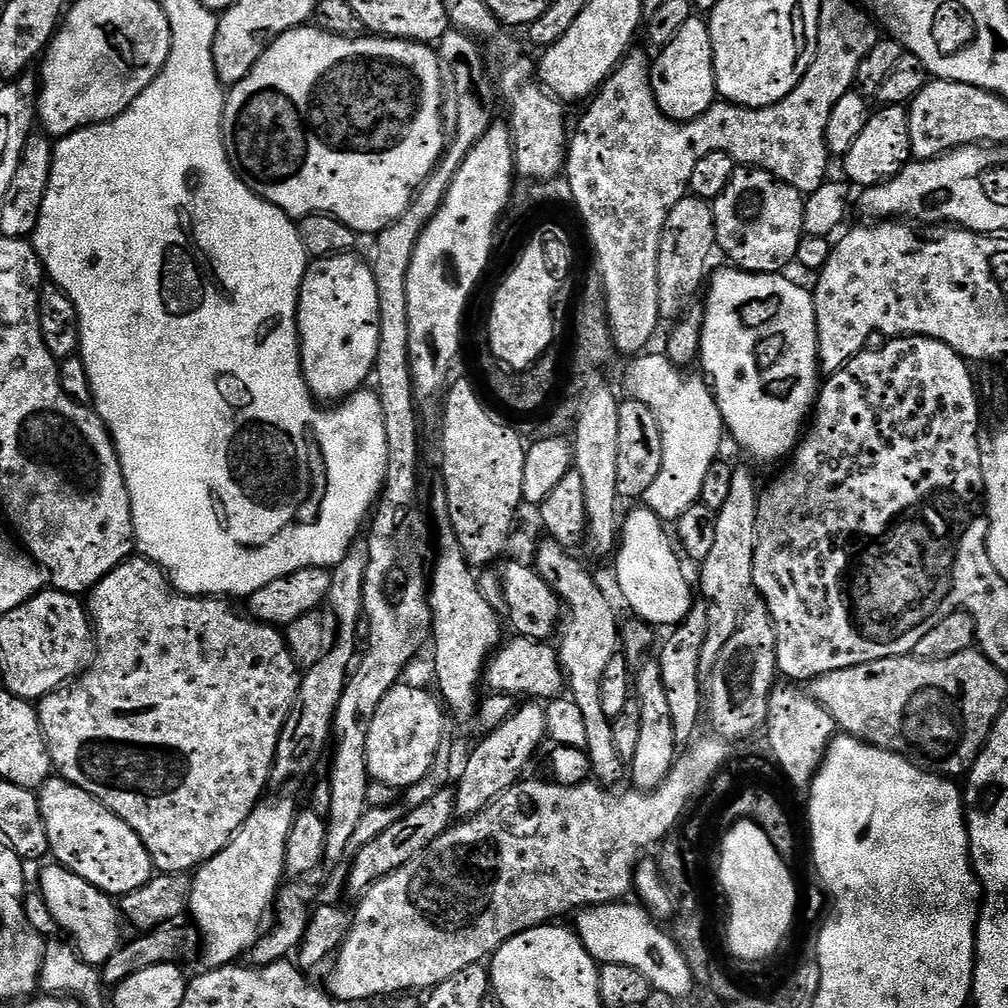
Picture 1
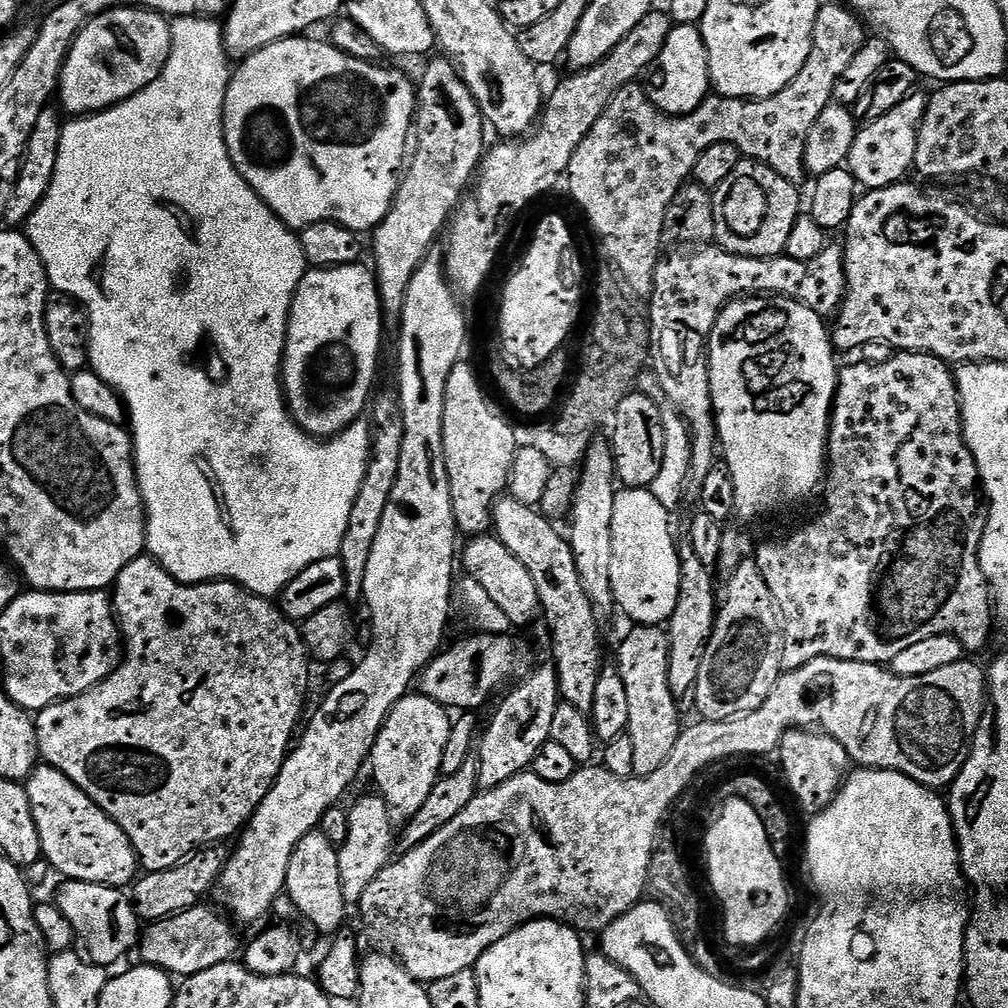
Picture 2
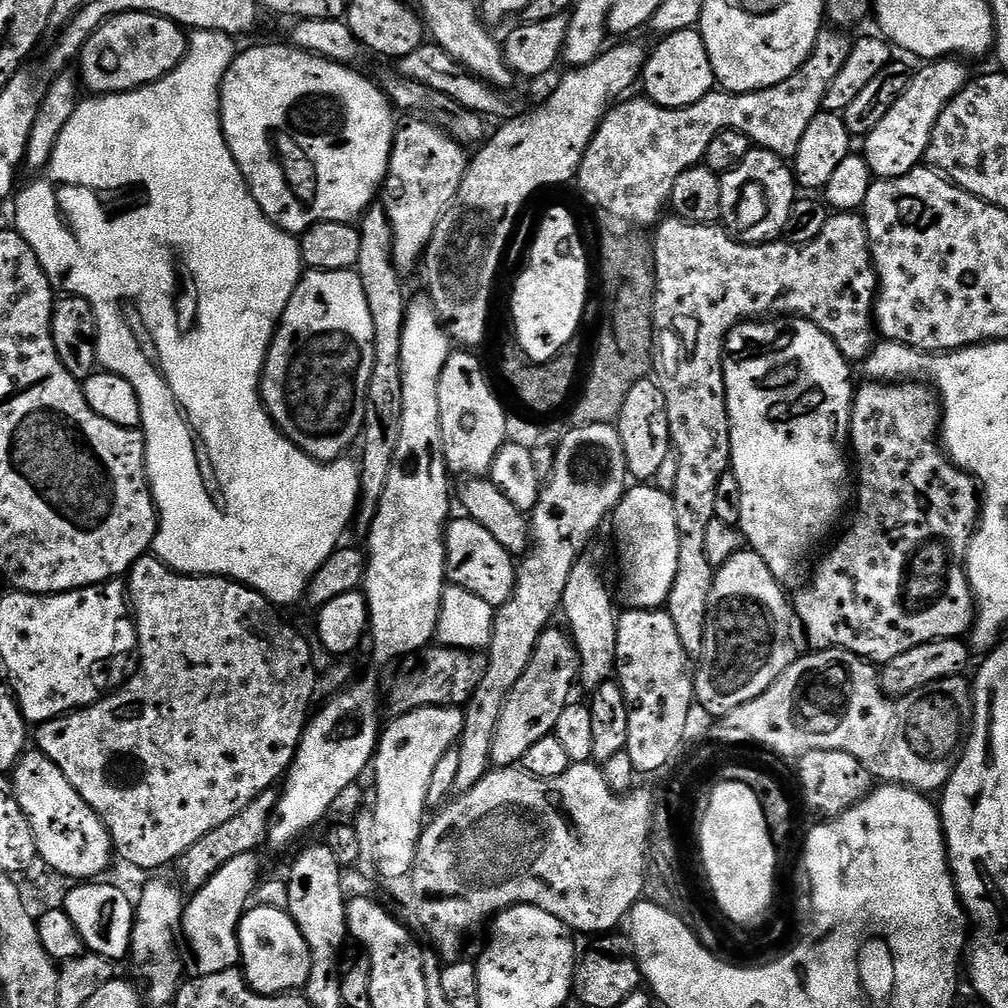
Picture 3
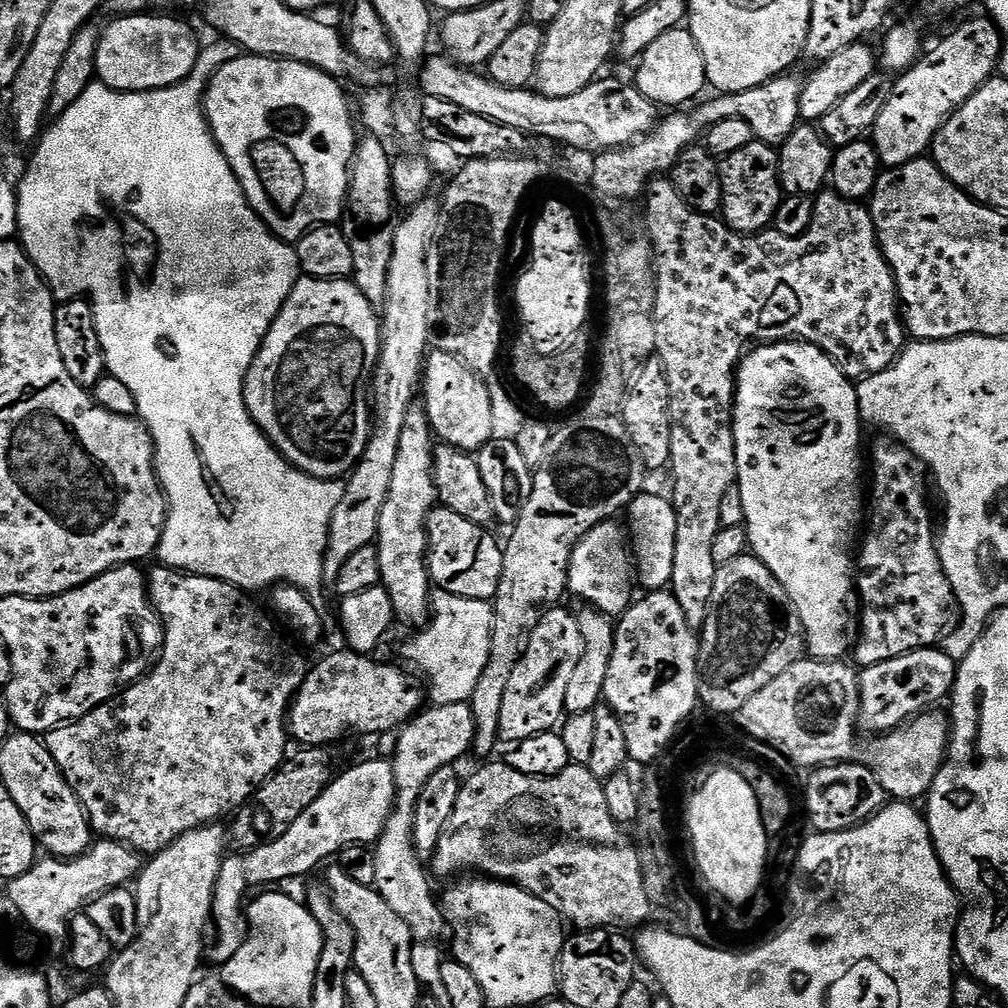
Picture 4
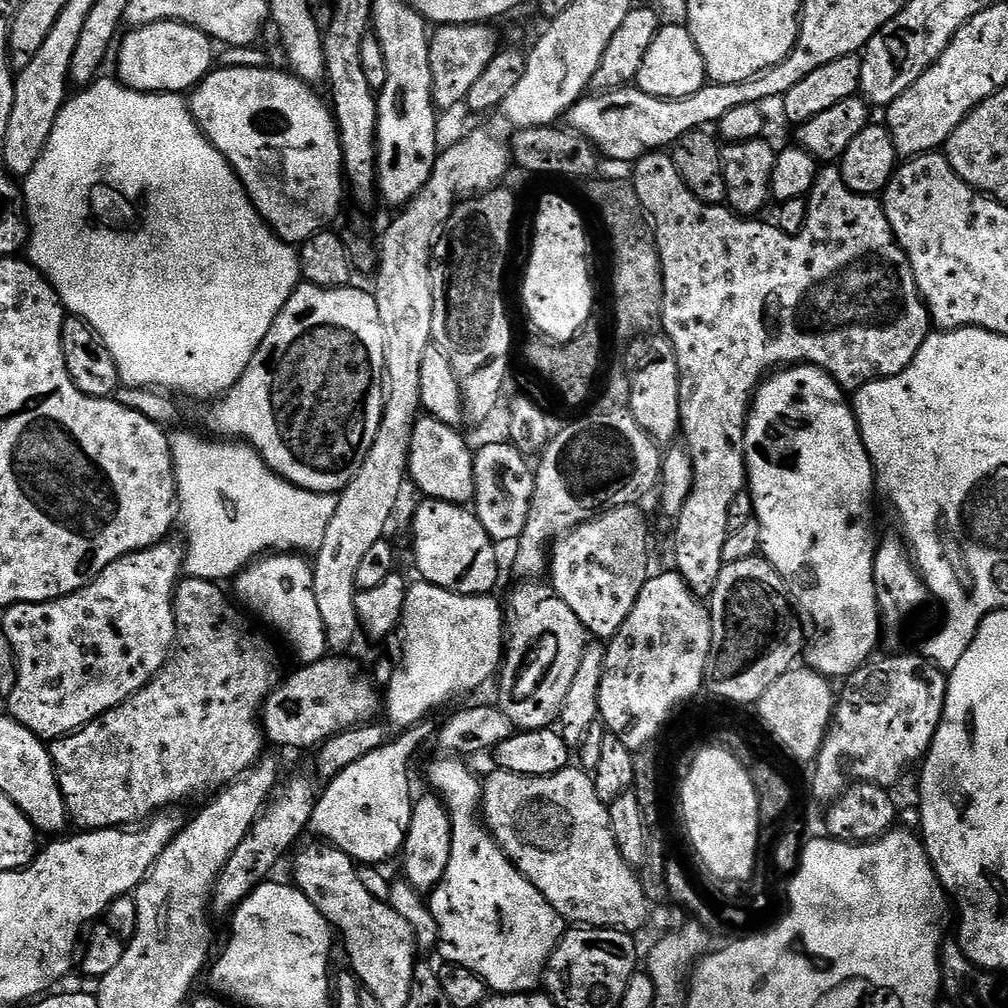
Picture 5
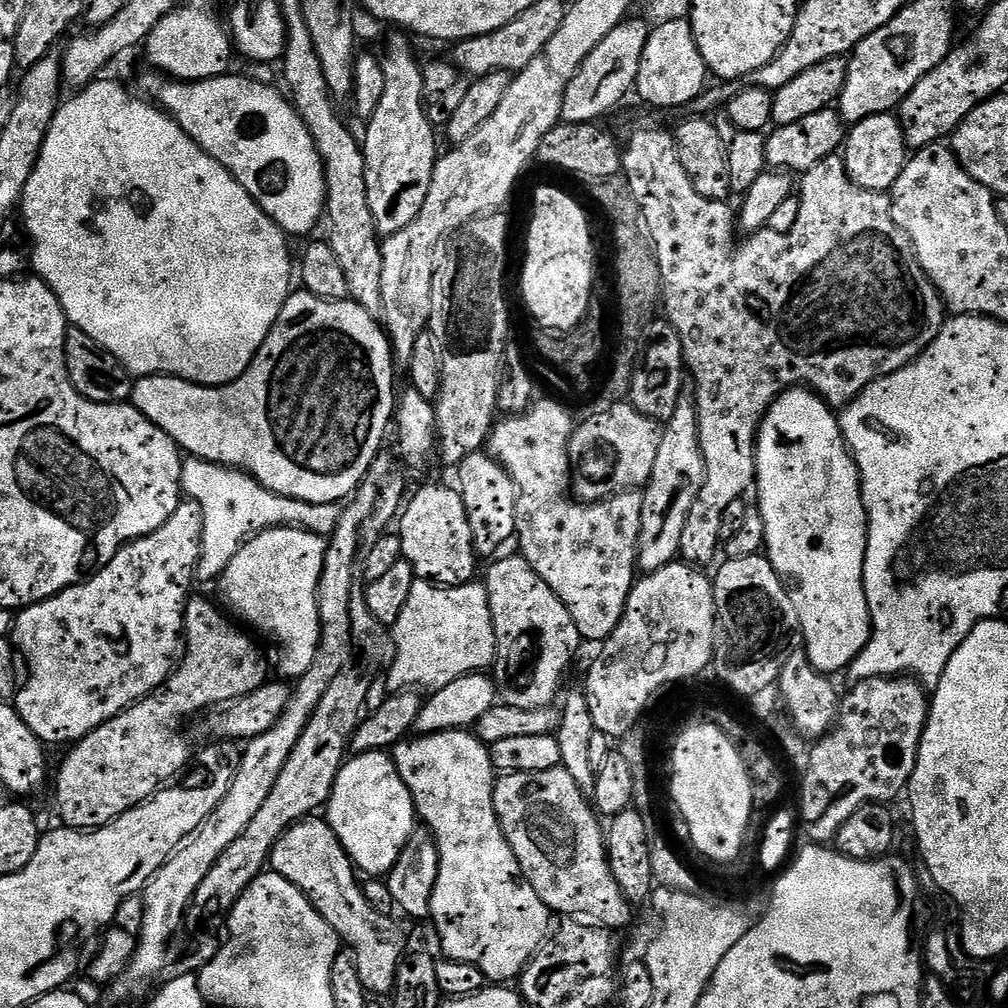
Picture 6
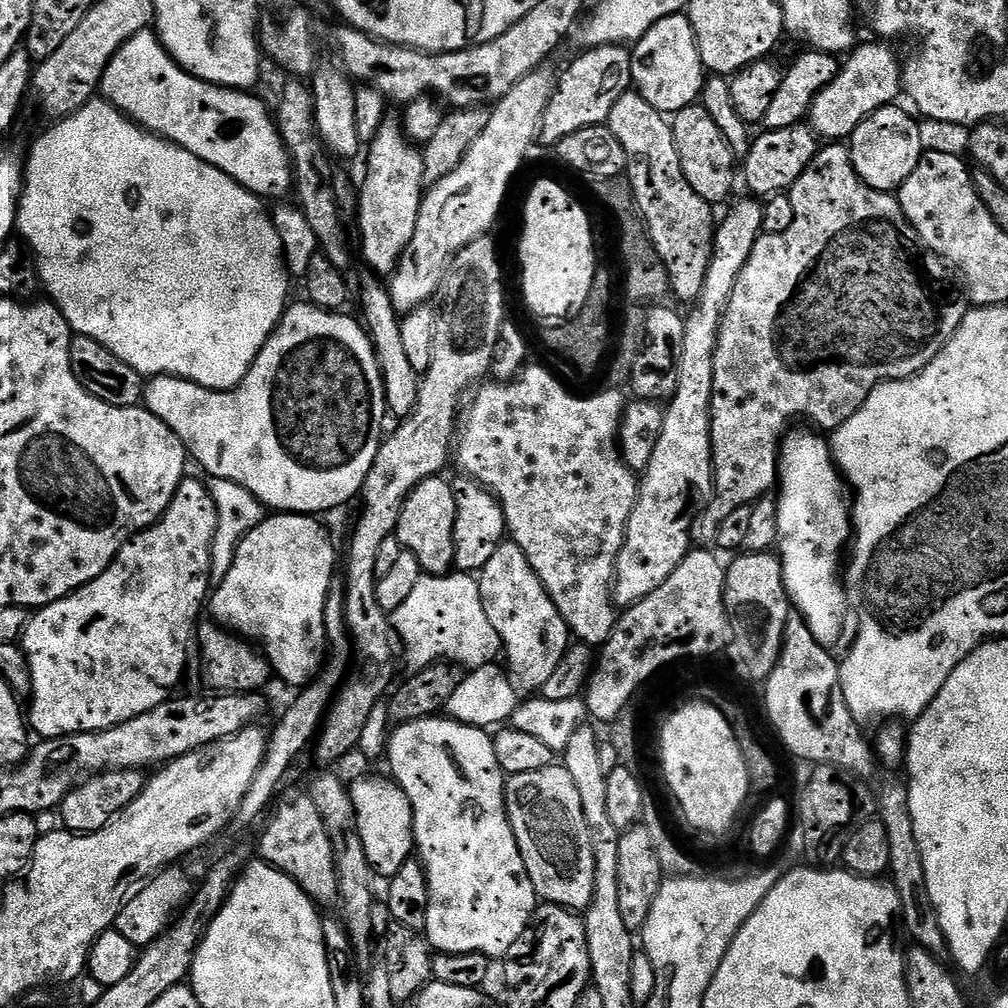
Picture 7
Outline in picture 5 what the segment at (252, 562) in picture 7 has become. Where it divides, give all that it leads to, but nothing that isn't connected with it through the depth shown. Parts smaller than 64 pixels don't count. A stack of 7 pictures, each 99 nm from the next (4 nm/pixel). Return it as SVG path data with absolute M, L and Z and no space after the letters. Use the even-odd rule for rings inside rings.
M268 554L249 564L234 580L235 599L253 617L261 616L274 631L281 632L301 665L323 660L330 652L326 626L322 626L322 614L318 614L318 601L314 598L312 564L304 560L307 559L300 554Z

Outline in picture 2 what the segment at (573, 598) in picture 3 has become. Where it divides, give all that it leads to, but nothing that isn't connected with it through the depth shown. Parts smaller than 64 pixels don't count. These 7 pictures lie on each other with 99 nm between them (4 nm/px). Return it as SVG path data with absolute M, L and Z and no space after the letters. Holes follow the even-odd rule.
M589 443L588 450L582 459L582 466L584 466L584 469L579 469L576 497L572 499L570 511L572 529L567 529L566 539L572 545L574 562L578 566L578 578L582 582L586 594L597 609L604 610L608 607L611 609L614 601L612 599L612 587L610 586L610 554L612 553L610 550L610 522L614 516L614 498L618 491L616 463L612 457L611 447L607 443Z

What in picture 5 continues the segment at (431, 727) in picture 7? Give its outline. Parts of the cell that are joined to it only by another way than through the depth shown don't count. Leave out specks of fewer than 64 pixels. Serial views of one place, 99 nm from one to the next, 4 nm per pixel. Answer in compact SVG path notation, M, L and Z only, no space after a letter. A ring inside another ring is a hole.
M448 758L452 760L436 760L428 768L428 784L433 793L440 797L446 810L449 812L450 822L452 823L452 845L450 846L449 865L446 866L444 877L436 884L430 892L430 907L434 922L438 922L438 934L440 942L438 945L438 953L440 952L441 961L449 964L457 964L466 970L470 970L474 974L478 974L488 983L489 989L496 994L511 994L513 992L531 993L533 990L539 989L542 984L544 967L548 965L548 960L552 956L552 951L560 945L560 939L564 937L566 931L566 921L564 917L554 910L554 906L550 906L550 902L546 902L546 898L530 883L527 878L512 865L512 860L504 853L504 849L496 845L496 840L489 834L481 820L482 812L482 780L476 777L470 769L467 768L465 761L460 758Z

